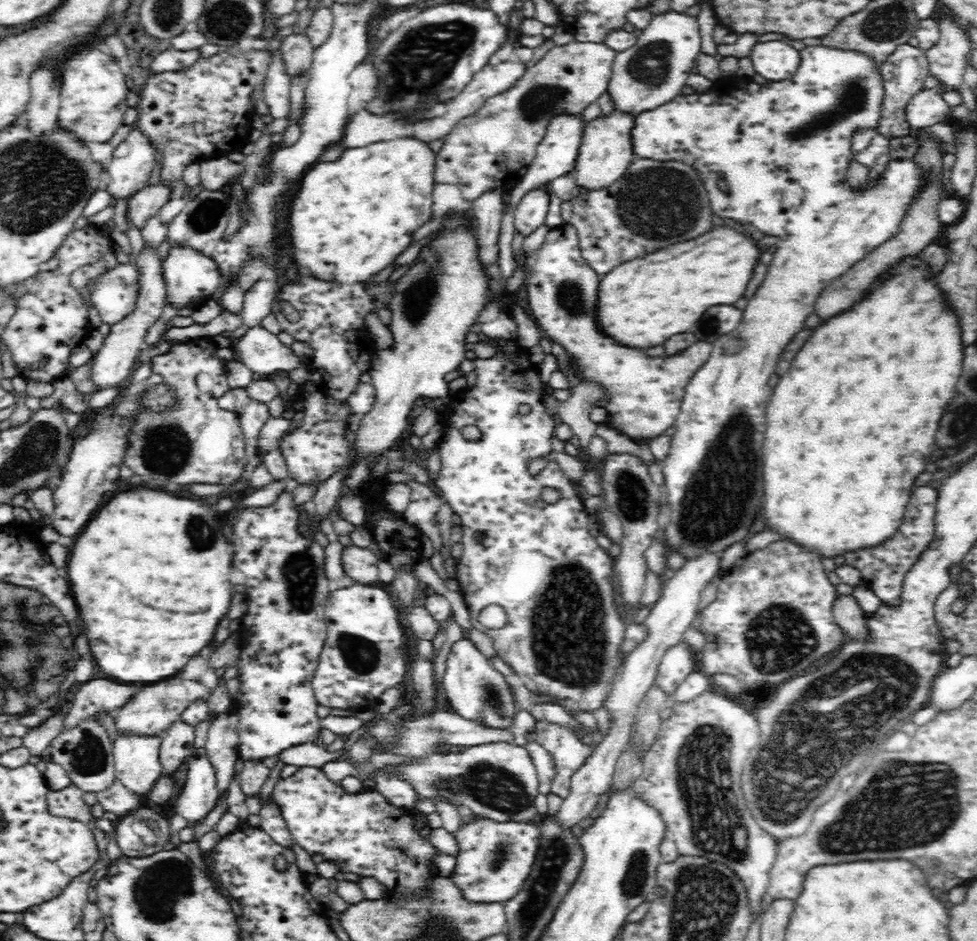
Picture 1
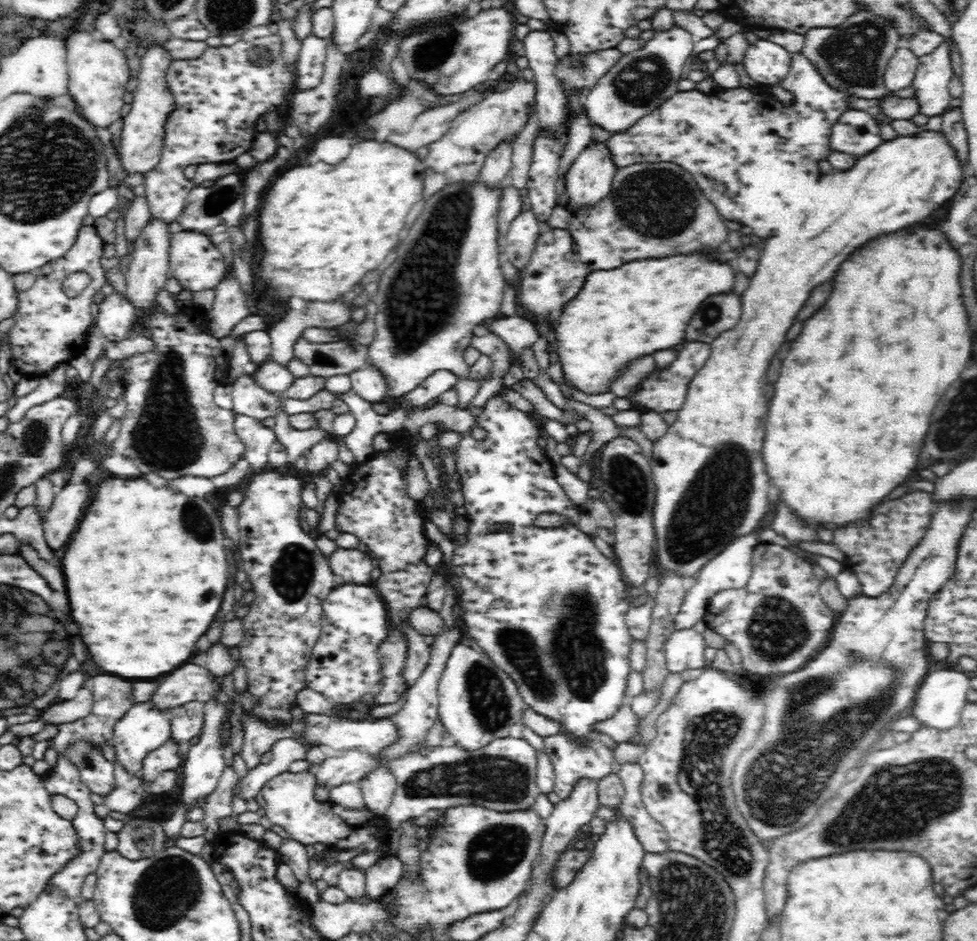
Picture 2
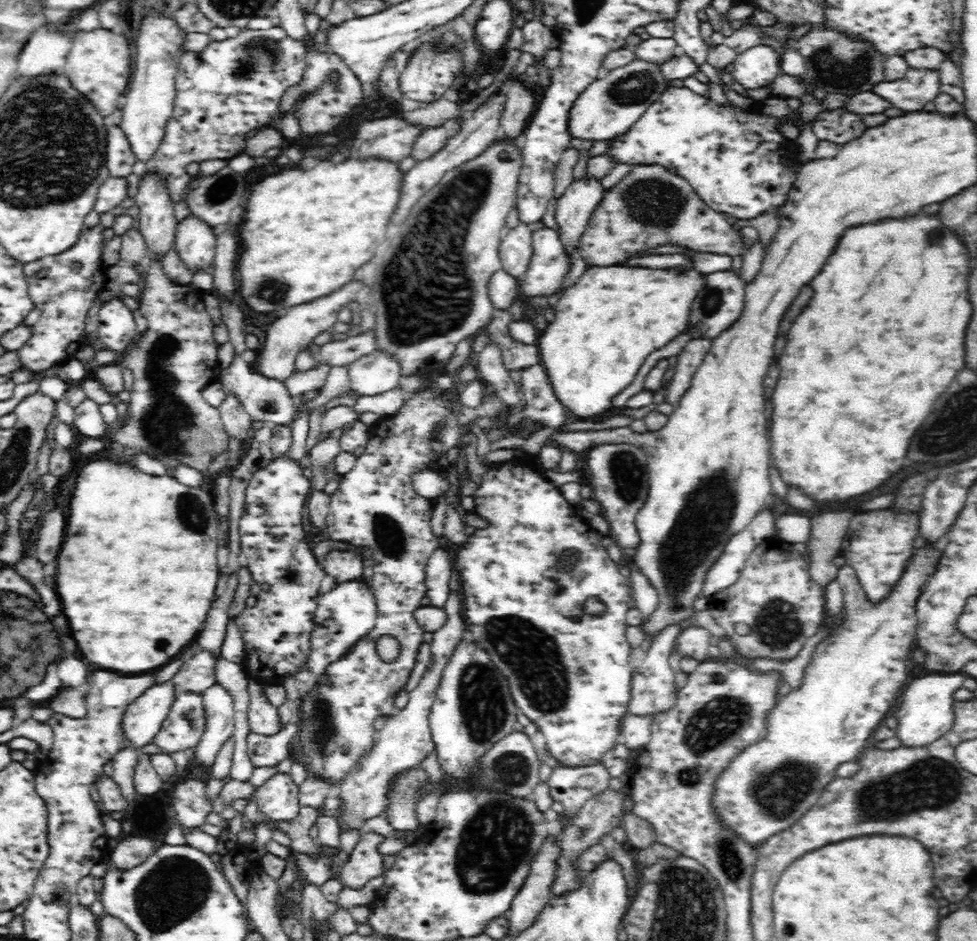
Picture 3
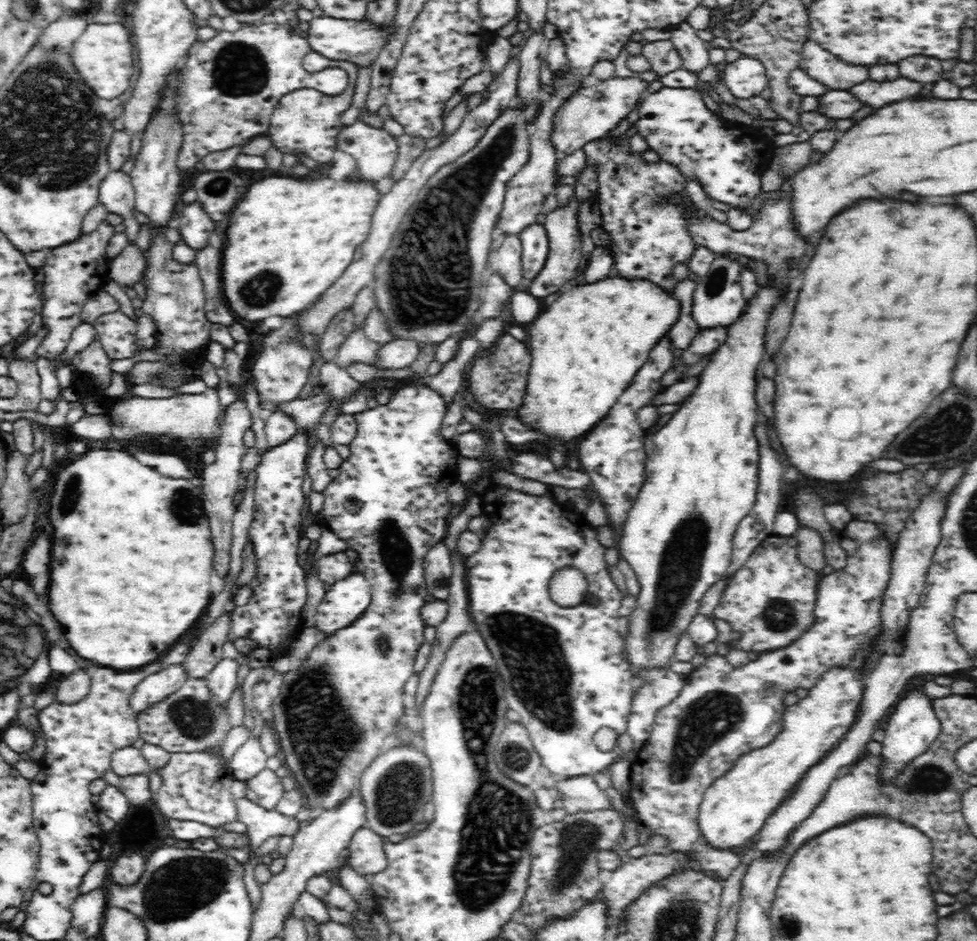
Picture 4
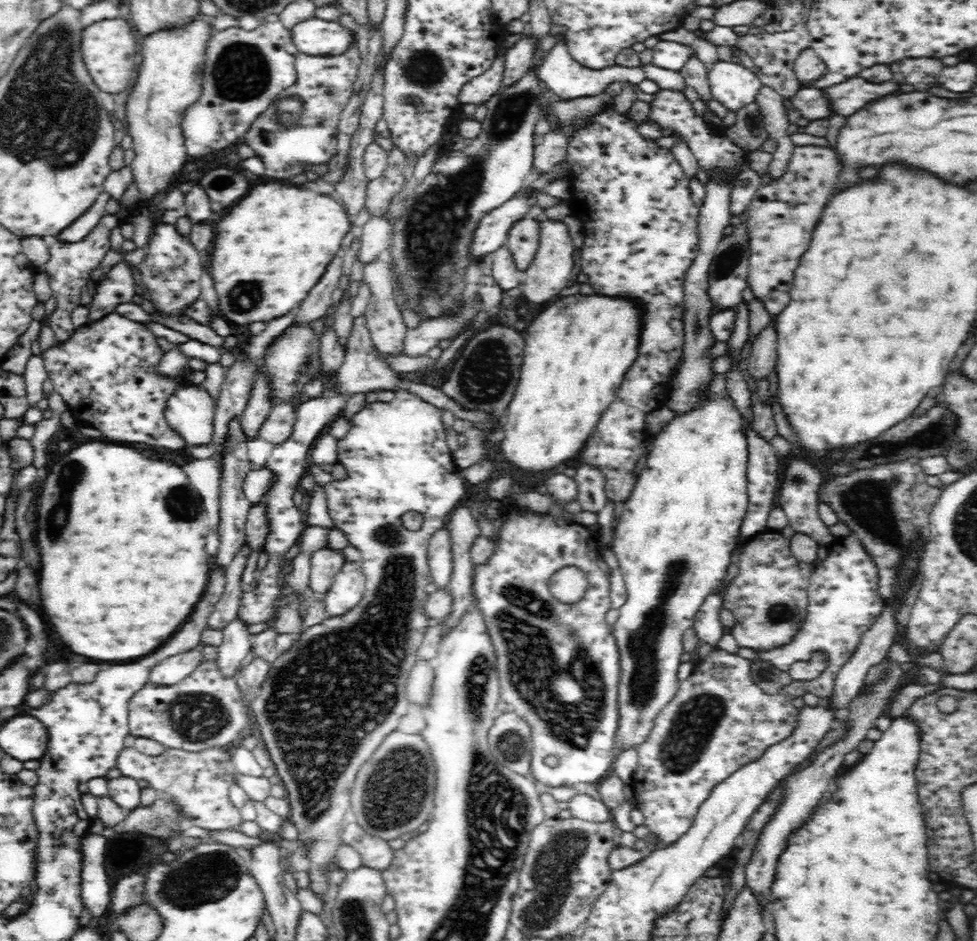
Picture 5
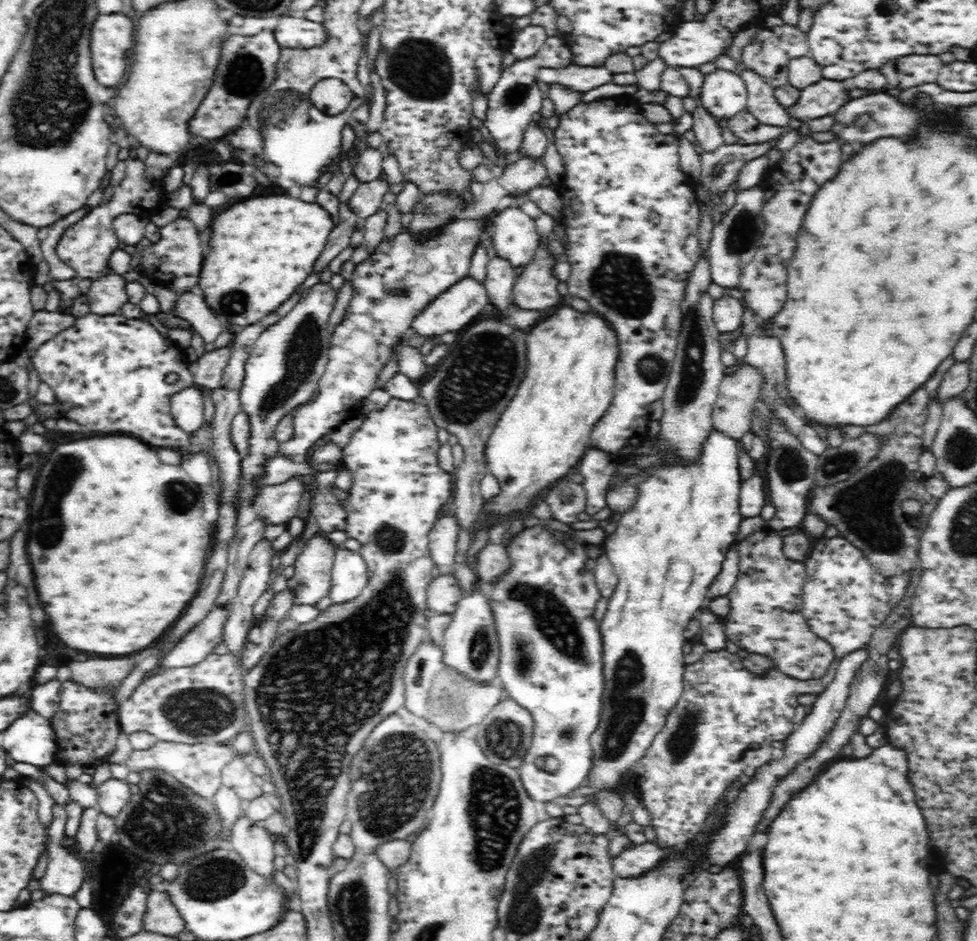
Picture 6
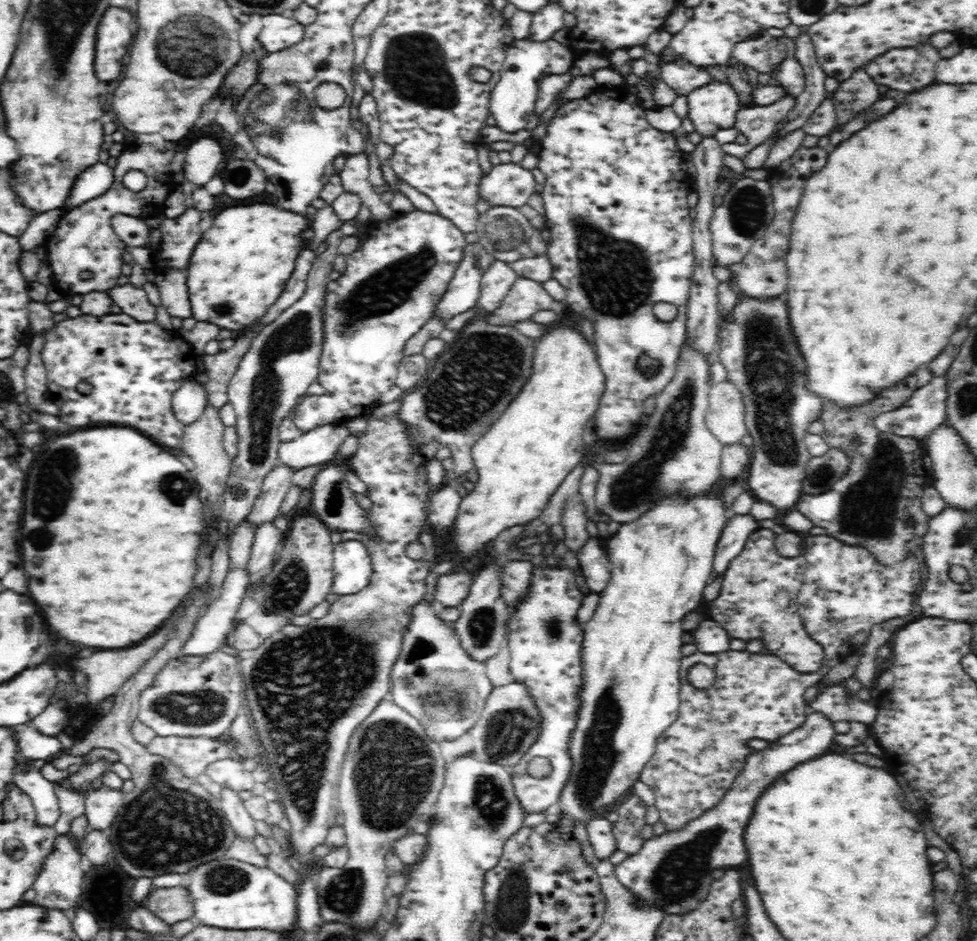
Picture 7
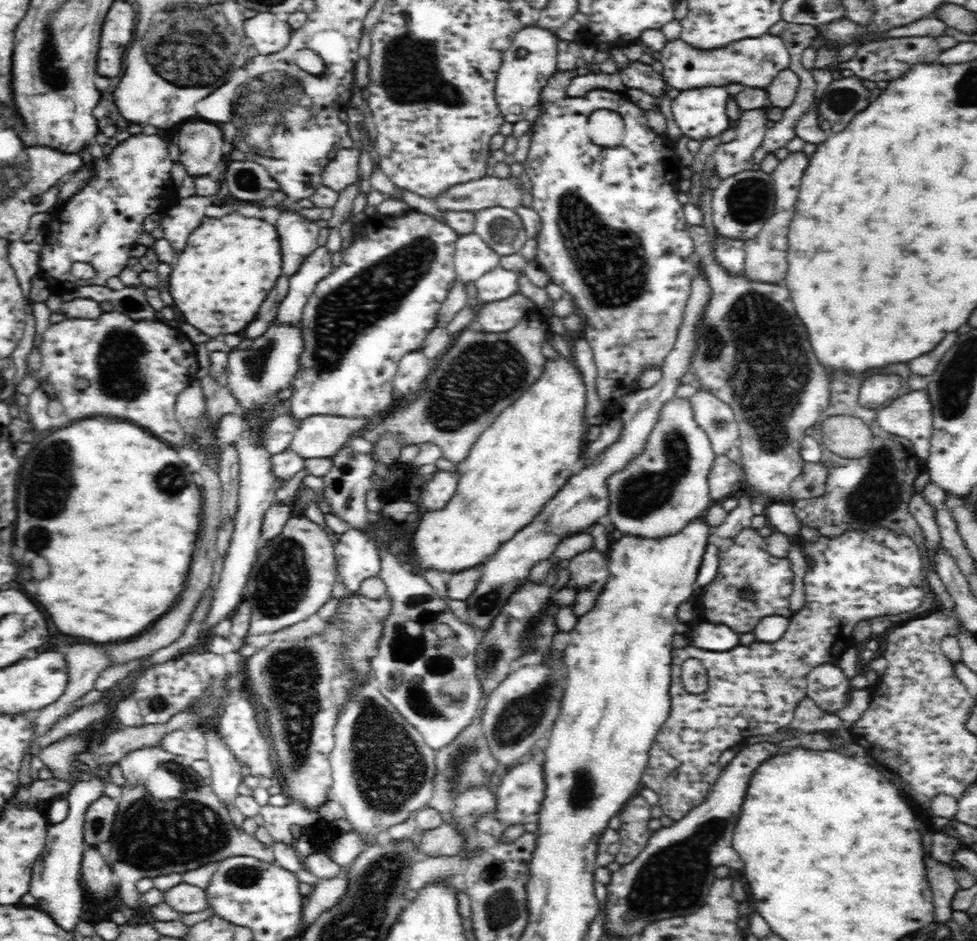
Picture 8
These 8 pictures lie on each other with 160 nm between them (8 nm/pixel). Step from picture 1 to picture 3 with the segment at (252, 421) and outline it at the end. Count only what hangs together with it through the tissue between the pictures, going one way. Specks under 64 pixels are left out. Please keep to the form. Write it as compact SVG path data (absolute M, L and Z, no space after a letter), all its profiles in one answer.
M236 356L234 362L232 361L228 368L223 368L221 371L219 380L223 384L223 389L239 399L252 420L262 420L262 422L268 422L269 425L294 424L298 418L298 411L284 383L270 380L260 373L251 372L250 364L246 364L240 356Z

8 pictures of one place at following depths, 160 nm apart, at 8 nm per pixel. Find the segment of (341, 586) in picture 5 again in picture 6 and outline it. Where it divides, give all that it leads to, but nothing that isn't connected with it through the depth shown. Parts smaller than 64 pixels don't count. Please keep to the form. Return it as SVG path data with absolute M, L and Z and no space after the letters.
M338 547L331 583L329 597L333 604L344 604L360 596L367 585L367 565L359 552Z

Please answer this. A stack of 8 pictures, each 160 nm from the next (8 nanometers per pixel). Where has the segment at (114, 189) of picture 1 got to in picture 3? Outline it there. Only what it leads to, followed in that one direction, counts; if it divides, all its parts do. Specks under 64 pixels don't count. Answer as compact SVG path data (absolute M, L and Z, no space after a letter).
M153 15L144 18L137 39L136 66L127 87L128 92L123 96L124 106L120 124L134 157L140 162L153 161L163 144L166 124L174 116L175 76L178 72L179 58L184 52L184 42L186 34L176 27L170 16Z

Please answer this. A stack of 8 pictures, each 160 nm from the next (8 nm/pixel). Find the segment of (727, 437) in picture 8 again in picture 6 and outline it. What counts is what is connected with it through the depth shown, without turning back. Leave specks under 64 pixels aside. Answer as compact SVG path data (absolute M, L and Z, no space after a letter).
M742 364L738 372L725 375L713 406L713 426L740 440L752 424L752 410L760 398L763 378L761 370L750 364Z

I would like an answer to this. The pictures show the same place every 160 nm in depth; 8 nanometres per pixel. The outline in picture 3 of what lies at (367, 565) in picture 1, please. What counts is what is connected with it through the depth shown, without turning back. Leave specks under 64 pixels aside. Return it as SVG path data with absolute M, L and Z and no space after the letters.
M336 550L328 552L322 562L328 577L333 576L337 583L364 580L364 567L367 565L362 554Z

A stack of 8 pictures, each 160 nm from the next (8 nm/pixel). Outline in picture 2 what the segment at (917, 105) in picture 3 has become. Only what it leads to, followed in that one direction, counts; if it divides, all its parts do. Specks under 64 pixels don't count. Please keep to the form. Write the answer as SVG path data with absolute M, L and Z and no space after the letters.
M942 42L934 52L919 57L920 66L912 88L922 105L924 116L942 116L950 108L949 87L955 78L952 70L952 47Z

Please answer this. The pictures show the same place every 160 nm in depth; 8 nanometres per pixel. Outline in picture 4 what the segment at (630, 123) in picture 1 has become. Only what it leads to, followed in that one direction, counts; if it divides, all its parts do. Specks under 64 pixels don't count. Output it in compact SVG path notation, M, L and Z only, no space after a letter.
M574 193L568 198L568 202L564 206L557 207L554 211L545 215L543 225L546 227L550 239L550 252L548 252L548 260L546 260L546 266L542 268L542 272L530 281L528 293L531 296L543 300L550 294L563 291L568 287L569 280L574 278L581 259L582 231L580 231L578 216L580 216L580 206L582 206L583 201Z

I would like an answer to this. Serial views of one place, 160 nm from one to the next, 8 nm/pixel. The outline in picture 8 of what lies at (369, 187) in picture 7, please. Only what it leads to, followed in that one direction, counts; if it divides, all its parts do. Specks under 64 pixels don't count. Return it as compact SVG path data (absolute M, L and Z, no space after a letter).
M339 149L332 161L328 162L322 172L322 184L337 190L339 193L348 186L361 182L360 150Z

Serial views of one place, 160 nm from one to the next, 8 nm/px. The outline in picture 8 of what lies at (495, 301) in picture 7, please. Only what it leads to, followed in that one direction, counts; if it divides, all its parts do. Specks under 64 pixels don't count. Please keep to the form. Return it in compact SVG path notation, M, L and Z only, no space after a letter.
M504 267L490 269L475 282L480 304L510 298L520 292L518 274Z

